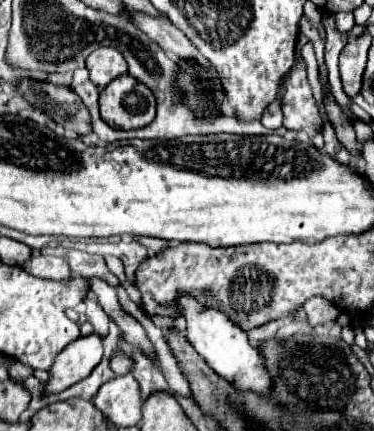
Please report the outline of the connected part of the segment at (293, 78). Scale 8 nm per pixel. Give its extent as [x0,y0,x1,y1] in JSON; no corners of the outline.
[282,62,322,136]

